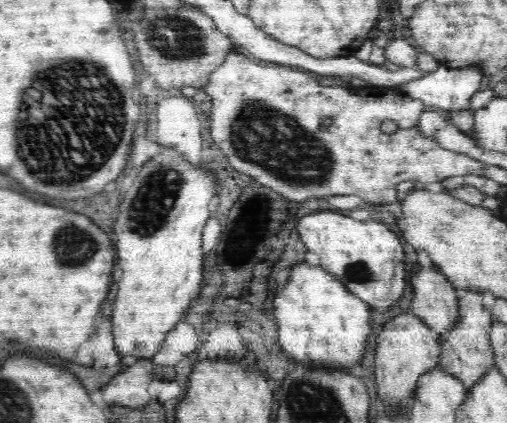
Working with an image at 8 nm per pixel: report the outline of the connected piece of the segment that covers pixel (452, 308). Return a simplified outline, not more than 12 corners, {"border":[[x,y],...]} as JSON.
{"border":[[417,263],[411,313],[436,335],[459,319],[459,291]]}

